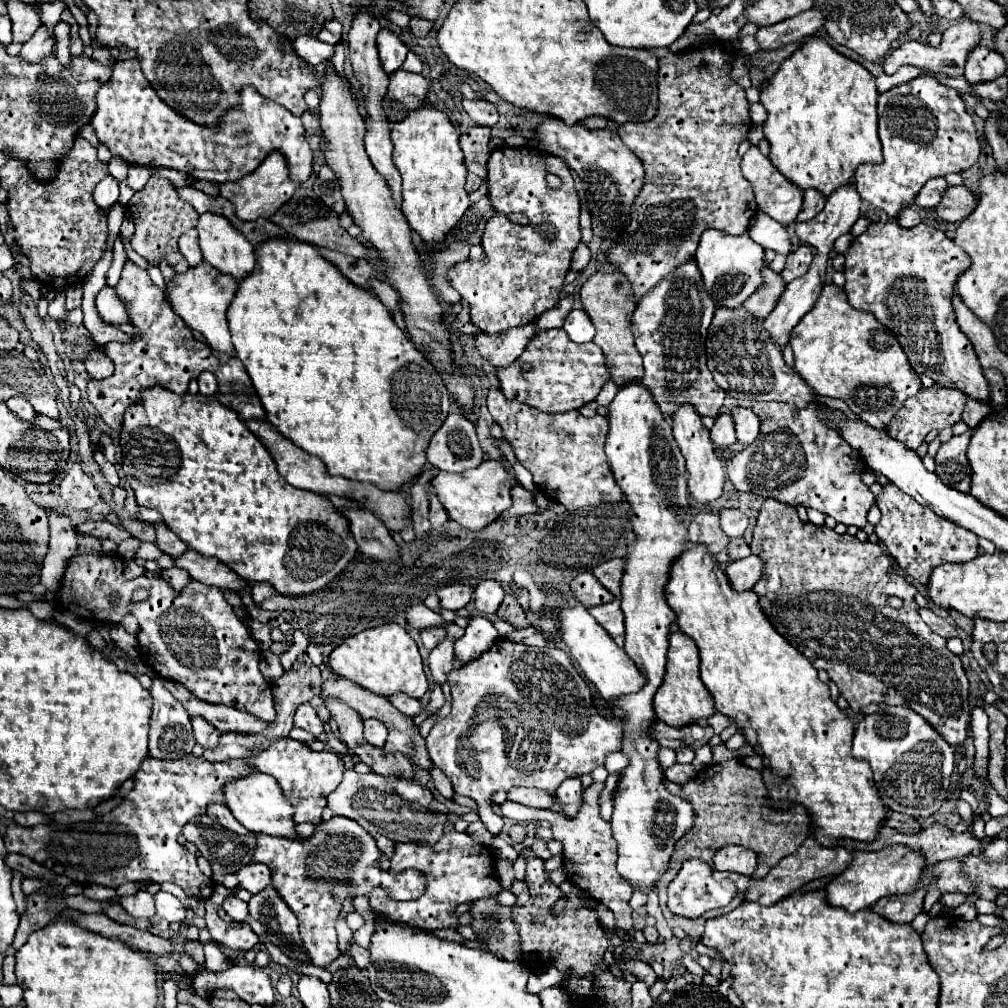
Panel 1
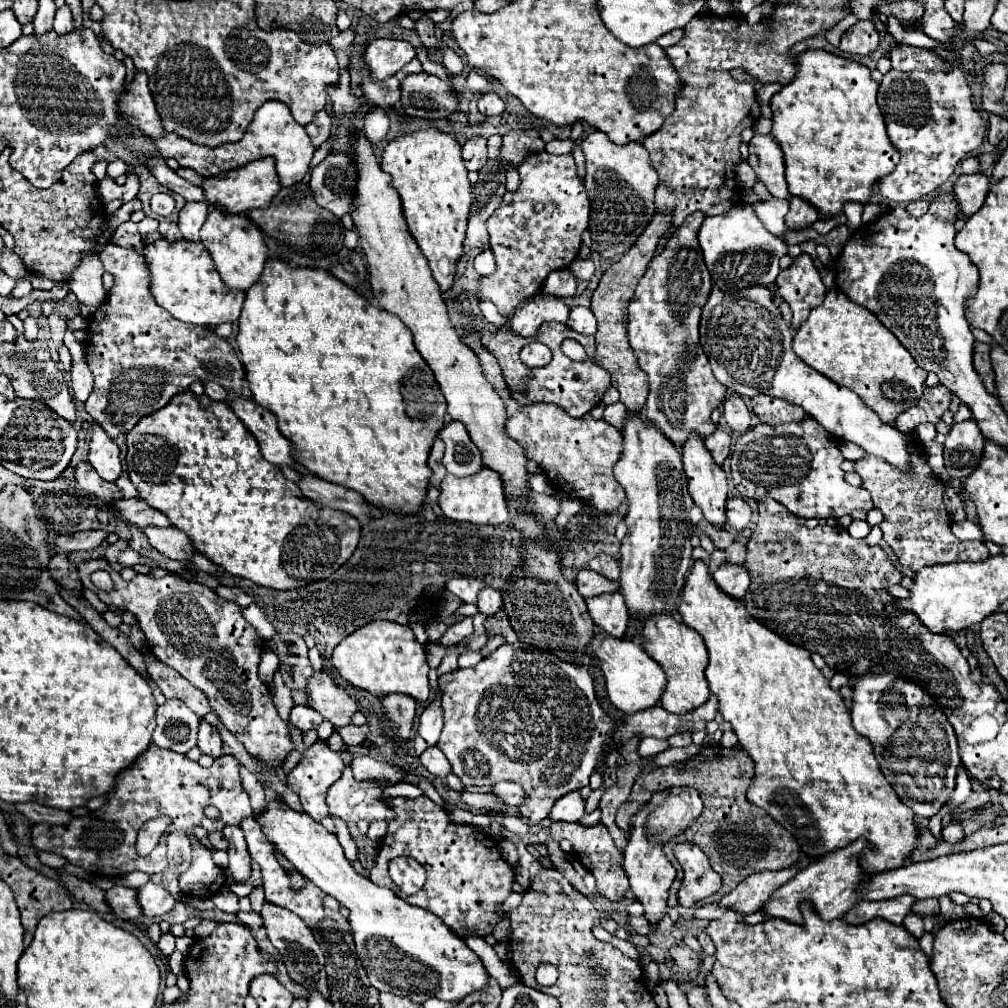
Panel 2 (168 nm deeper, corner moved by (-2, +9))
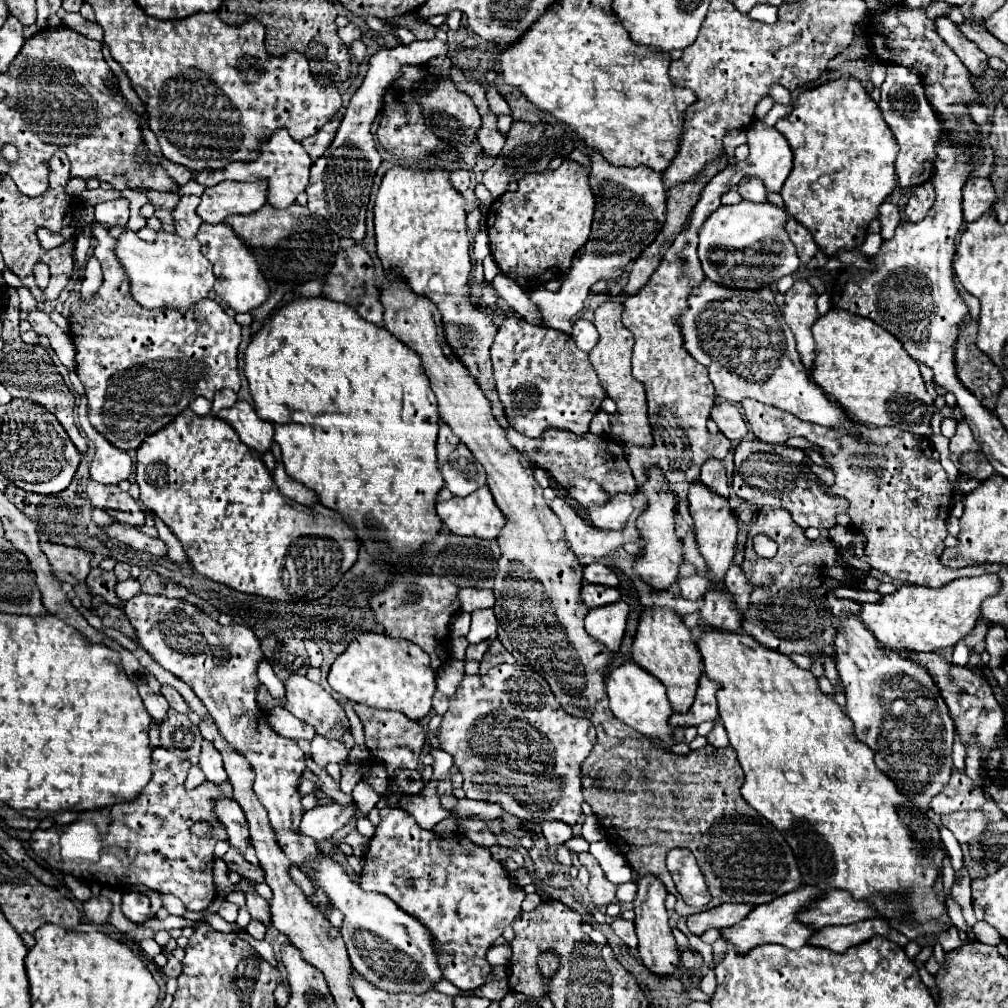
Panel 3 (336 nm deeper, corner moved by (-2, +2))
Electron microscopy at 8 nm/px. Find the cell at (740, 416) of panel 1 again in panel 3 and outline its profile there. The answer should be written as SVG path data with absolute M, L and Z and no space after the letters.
M720 402L712 408L710 418L718 424L720 432L728 438L728 440L736 440L740 442L746 434L748 434L748 426L740 414L740 410L730 404L730 402Z

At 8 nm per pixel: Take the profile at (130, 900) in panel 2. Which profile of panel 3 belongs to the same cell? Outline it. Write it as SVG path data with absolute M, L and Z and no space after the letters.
M92 896L84 902L84 914L94 924L106 924L106 918L108 918L110 910L112 910L112 902L104 896L98 896L98 898Z

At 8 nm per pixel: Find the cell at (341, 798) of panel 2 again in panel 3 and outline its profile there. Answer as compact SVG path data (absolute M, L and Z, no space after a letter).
M314 806L308 810L298 826L298 834L310 836L312 840L320 842L326 838L332 838L336 830L340 830L356 812L356 806Z

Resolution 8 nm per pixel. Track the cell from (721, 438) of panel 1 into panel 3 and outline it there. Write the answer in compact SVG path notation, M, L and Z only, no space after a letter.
M714 458L702 466L700 482L702 482L706 488L710 488L714 494L722 496L722 498L728 498L728 494L730 494L730 488L728 488L728 484L726 484L724 464L722 464L722 462L716 462Z

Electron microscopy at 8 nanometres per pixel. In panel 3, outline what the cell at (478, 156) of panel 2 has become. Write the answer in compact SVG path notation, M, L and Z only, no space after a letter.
M454 170L450 174L450 180L452 180L452 186L458 190L458 192L464 192L468 190L470 186L470 172L468 170Z

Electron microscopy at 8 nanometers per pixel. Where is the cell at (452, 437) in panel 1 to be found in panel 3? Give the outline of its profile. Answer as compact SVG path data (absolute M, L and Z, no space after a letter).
M460 444L448 456L446 464L442 466L442 476L446 480L446 488L460 498L472 494L474 490L486 484L484 468L476 464L474 454L464 444Z

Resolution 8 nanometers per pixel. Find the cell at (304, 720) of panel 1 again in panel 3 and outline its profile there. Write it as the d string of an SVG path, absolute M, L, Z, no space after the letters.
M274 706L272 710L268 710L270 716L270 728L290 740L300 740L300 738L314 738L314 730L310 730L310 726L306 726L302 720L294 718L288 710L284 710L282 706Z

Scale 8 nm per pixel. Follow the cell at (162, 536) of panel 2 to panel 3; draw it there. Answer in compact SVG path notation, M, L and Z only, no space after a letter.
M110 524L110 526L102 526L102 532L114 540L118 540L120 544L130 546L132 550L140 550L140 552L148 552L154 556L166 556L166 546L160 538L150 538L144 532L140 532L134 526L128 524Z

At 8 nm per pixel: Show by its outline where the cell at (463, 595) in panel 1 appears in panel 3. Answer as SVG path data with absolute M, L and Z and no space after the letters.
M462 588L460 590L460 604L464 612L474 612L480 608L494 606L494 592L492 590L476 590L476 588Z

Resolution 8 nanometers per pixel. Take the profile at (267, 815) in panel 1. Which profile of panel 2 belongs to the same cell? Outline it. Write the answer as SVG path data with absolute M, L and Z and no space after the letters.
M282 799L268 801L266 809L256 817L264 835L274 847L314 885L338 899L350 909L350 927L358 957L378 991L408 997L424 1003L430 997L442 1001L460 1001L476 991L486 991L490 975L482 959L466 945L466 941L442 923L434 913L408 905L390 889L374 885L368 877L358 875L344 857L338 837L316 823L308 813L296 811Z

